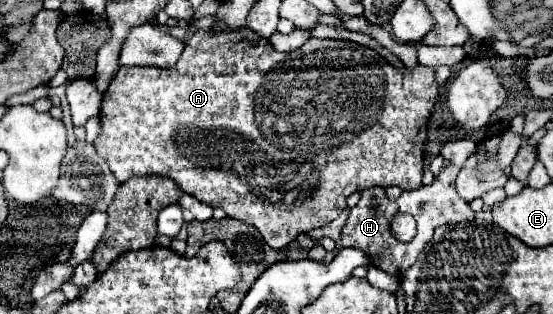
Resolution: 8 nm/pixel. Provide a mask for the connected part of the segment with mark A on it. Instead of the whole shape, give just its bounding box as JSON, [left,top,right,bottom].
[94,29,438,249]

